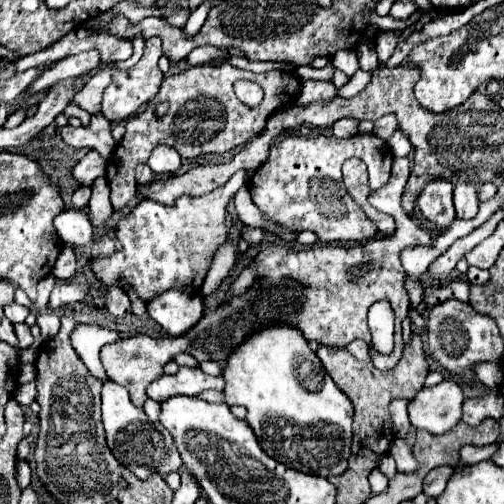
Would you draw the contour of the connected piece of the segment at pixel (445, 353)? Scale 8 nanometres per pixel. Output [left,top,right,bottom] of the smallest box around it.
[427,300,503,374]

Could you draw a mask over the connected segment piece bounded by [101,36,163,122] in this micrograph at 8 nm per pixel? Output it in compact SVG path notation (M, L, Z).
M149 38L145 42L145 54L143 58L129 70L113 70L111 82L103 92L103 102L101 102L101 114L111 120L111 122L125 122L133 114L137 114L145 104L149 104L163 80L163 72L157 66L157 60L161 58L161 38Z

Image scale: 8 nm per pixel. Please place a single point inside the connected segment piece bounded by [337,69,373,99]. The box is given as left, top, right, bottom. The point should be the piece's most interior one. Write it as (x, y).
(360, 79)

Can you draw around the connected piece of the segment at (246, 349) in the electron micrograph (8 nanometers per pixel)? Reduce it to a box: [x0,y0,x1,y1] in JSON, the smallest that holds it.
[223,326,353,476]

